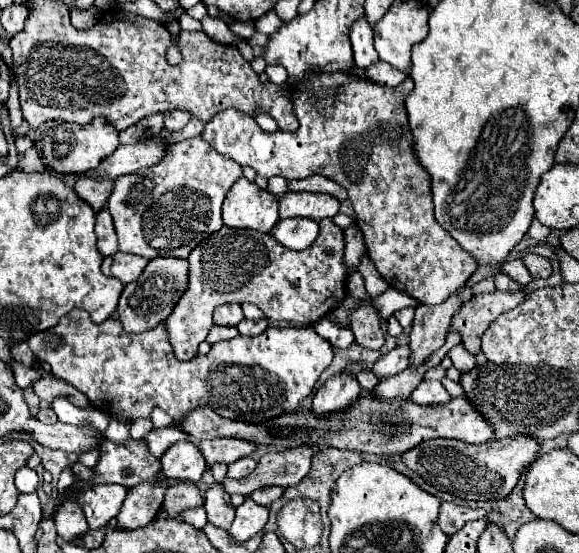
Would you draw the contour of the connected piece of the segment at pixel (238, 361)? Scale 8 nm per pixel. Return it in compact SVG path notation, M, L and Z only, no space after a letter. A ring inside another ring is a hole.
M79 309L67 313L53 329L31 335L27 343L41 361L47 361L51 365L51 371L57 377L67 379L67 383L75 385L95 409L101 409L109 415L125 417L127 421L149 417L153 407L161 407L167 415L179 421L189 411L203 405L213 407L217 415L227 419L265 421L265 417L277 417L283 411L297 409L301 401L313 391L319 375L329 367L333 359L331 343L319 337L313 327L269 327L257 337L239 335L233 341L215 343L209 355L205 355L205 363L185 363L175 357L163 323L143 333L125 333L117 319L109 317L105 323L93 323L89 313Z

